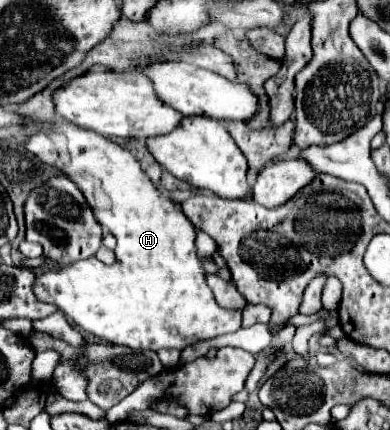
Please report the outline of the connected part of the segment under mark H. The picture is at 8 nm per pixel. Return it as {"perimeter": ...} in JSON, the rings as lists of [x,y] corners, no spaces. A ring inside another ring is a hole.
{"perimeter":[[[62,118],[40,124],[40,128],[28,136],[22,146],[38,156],[40,162],[58,168],[72,182],[76,182],[80,192],[84,192],[84,198],[88,200],[98,224],[106,228],[118,242],[113,266],[102,264],[92,256],[67,265],[64,269],[47,269],[36,275],[33,292],[36,292],[39,301],[54,304],[96,338],[154,352],[162,348],[182,350],[188,344],[210,340],[242,328],[242,312],[220,308],[206,284],[206,274],[196,254],[196,230],[192,222],[170,196],[160,194],[160,190],[140,168],[140,162],[126,148],[114,144],[98,132],[90,132],[88,128],[80,128],[78,124]]]}

